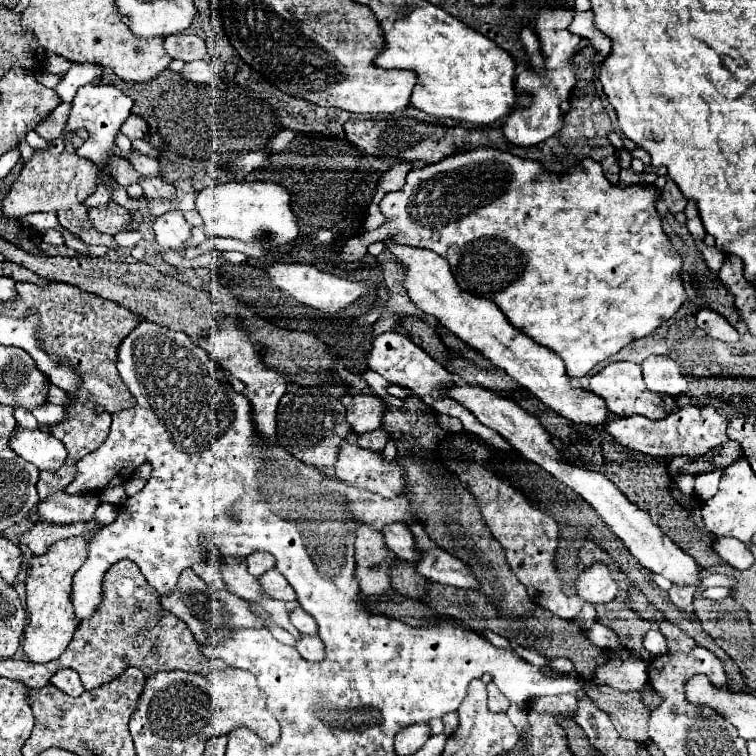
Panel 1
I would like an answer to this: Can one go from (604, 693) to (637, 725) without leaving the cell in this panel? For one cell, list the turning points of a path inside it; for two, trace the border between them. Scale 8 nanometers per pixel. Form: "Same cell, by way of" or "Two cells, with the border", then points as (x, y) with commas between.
Same cell, by way of (619, 714)

